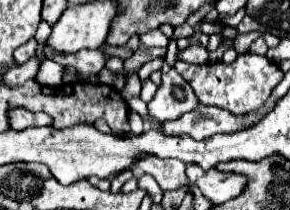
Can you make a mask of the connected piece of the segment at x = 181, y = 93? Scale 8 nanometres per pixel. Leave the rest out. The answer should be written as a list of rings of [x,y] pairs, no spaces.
[[[170,40],[167,46],[165,61],[171,65],[171,71],[163,75],[161,85],[155,93],[155,97],[147,103],[149,115],[153,119],[157,119],[159,123],[169,121],[169,119],[177,119],[187,111],[193,111],[199,101],[197,95],[193,93],[191,85],[185,83],[185,79],[175,73],[173,55],[177,55],[178,47],[175,40]]]

